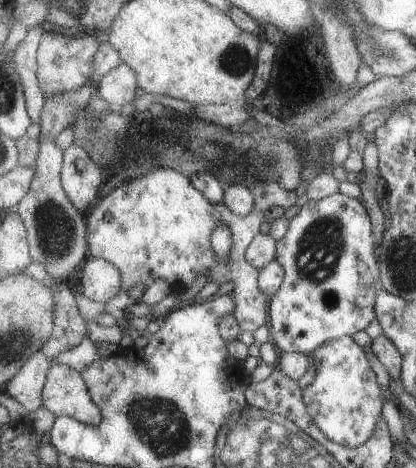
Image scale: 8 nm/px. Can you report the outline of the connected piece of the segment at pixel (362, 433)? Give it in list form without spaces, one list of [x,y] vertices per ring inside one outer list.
[[[343,336],[326,341],[307,355],[318,364],[314,380],[303,389],[311,417],[330,440],[344,446],[363,445],[377,429],[385,405],[383,391],[365,349],[352,336]]]

